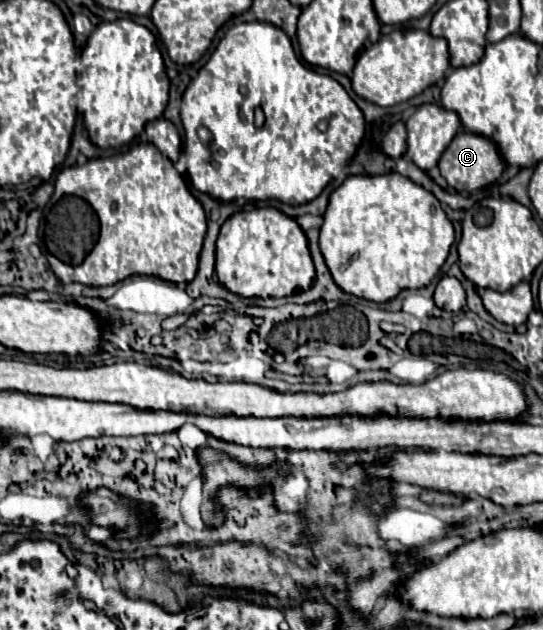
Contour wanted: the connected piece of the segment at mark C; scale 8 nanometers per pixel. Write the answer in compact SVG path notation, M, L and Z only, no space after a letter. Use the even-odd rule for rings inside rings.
M461 130L453 140L451 144L445 148L441 160L439 160L439 170L441 170L441 176L447 180L447 184L451 188L455 188L457 192L465 190L465 192L473 192L473 190L479 190L487 184L493 184L499 180L501 172L505 168L505 162L499 154L499 150L495 148L495 144L483 136L477 136L477 134L471 134L471 132L465 132Z

